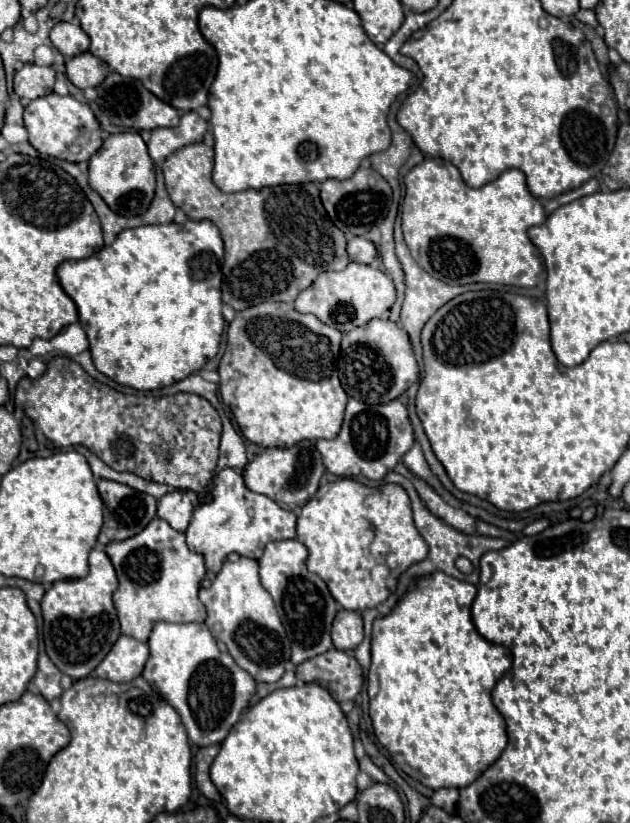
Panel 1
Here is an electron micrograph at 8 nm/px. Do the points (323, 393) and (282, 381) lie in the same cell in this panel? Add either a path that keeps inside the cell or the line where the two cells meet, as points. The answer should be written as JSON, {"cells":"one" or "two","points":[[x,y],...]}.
{"cells":"one","points":[[314,388]]}

